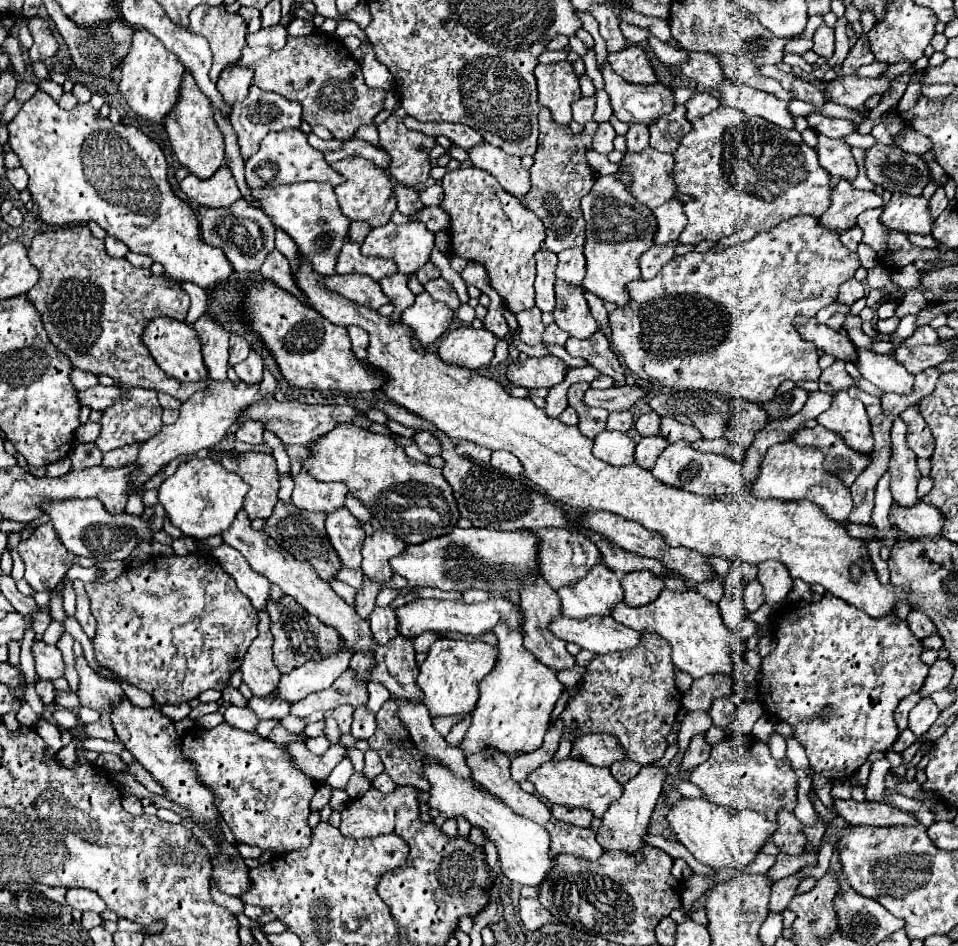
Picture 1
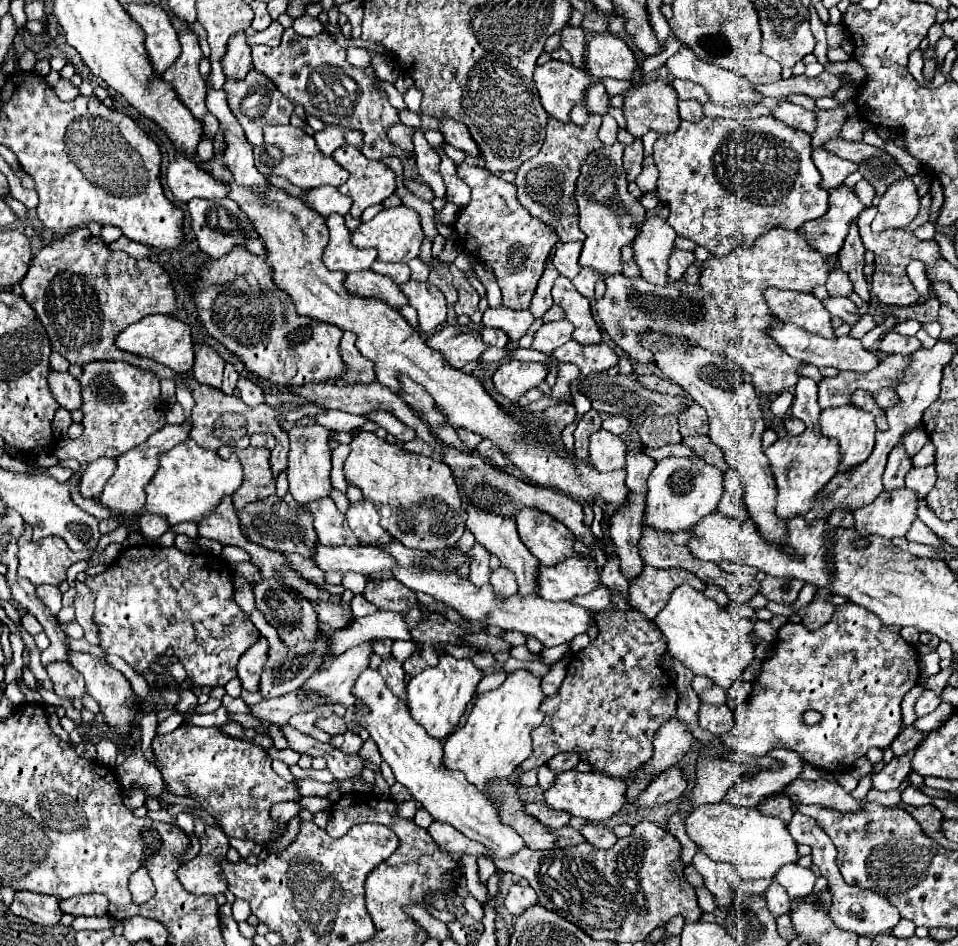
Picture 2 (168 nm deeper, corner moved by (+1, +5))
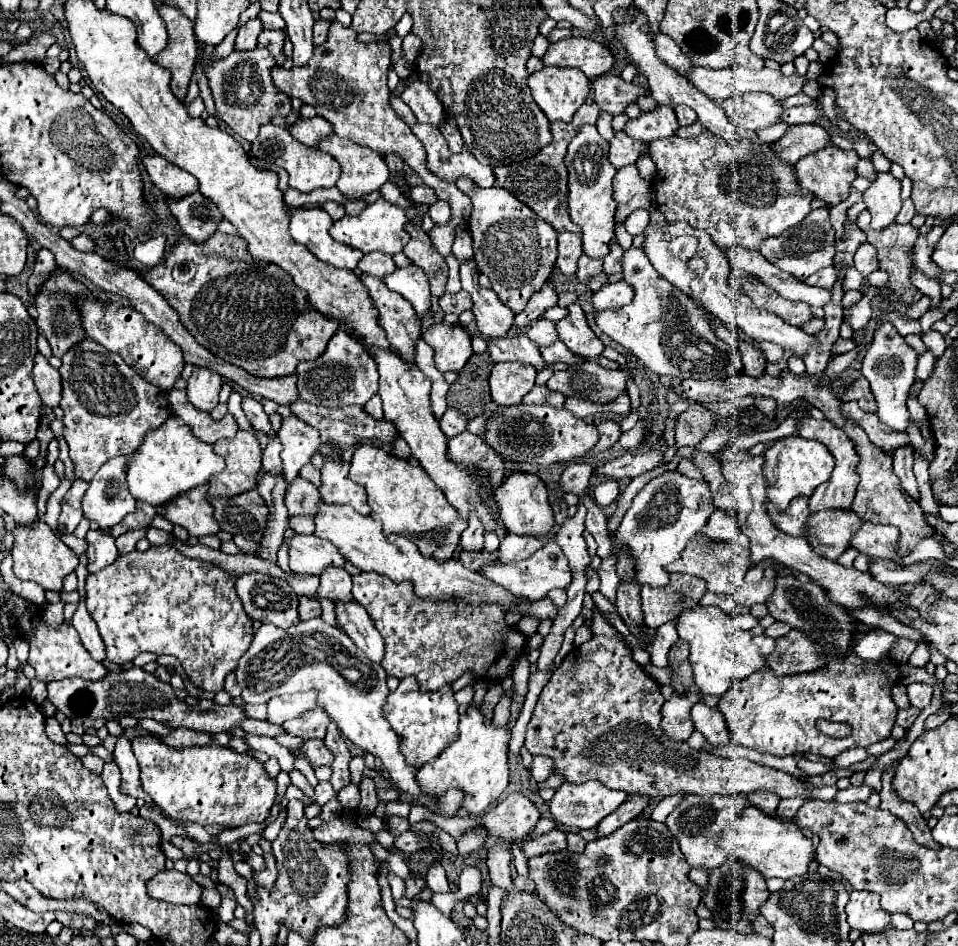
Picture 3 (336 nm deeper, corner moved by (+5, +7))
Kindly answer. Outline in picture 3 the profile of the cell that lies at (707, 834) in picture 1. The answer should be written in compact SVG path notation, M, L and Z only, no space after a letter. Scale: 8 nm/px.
M756 806L744 808L744 814L736 820L736 826L732 826L732 830L724 830L720 846L728 856L740 858L748 866L756 868L764 878L776 876L788 880L794 876L804 876L812 860L816 858L812 840L806 838L798 826L784 824L782 820L764 814Z

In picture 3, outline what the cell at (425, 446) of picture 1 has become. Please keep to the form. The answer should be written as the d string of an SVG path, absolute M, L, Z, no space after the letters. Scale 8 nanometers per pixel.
M298 398L298 402L296 400L292 402L290 410L292 410L292 414L300 416L304 422L314 426L320 432L322 440L338 444L340 448L350 448L356 440L366 440L366 438L376 438L376 440L380 440L384 444L390 444L394 438L398 438L398 432L396 432L396 428L390 422L386 422L386 420L376 422L374 418L368 418L368 414L364 414L362 406L324 408L324 406L312 406L312 404L308 404L308 402Z

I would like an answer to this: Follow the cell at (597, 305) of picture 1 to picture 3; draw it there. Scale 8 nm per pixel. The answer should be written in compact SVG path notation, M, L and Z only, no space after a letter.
M584 254L578 260L578 272L576 272L576 276L578 276L578 280L582 284L588 284L588 278L590 276L596 276L600 272L602 272L602 260L600 258L590 258L590 256Z

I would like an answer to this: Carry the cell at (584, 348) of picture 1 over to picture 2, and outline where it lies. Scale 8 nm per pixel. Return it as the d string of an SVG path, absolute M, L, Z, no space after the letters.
M570 340L556 348L552 352L562 362L572 362L580 368L580 372L586 376L592 370L610 370L618 364L618 356L610 350L608 344L578 344L576 340Z

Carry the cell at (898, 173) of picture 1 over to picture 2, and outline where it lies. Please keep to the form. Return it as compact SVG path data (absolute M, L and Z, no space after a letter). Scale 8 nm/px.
M842 138L828 140L828 144L824 144L824 148L828 148L830 152L834 152L840 158L856 162L860 166L860 174L864 176L864 180L868 180L876 188L878 196L882 196L886 192L886 188L890 184L894 184L896 180L908 178L908 174L900 168L900 164L894 160L894 156L890 156L882 148L868 146L864 142L848 142Z

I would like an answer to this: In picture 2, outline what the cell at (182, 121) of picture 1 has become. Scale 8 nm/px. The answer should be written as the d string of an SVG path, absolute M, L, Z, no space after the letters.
M180 36L180 44L182 44L182 54L178 56L176 64L172 64L168 72L164 72L164 80L172 84L178 100L194 114L198 122L202 122L208 112L204 96L206 88L198 72L202 50L196 36Z

